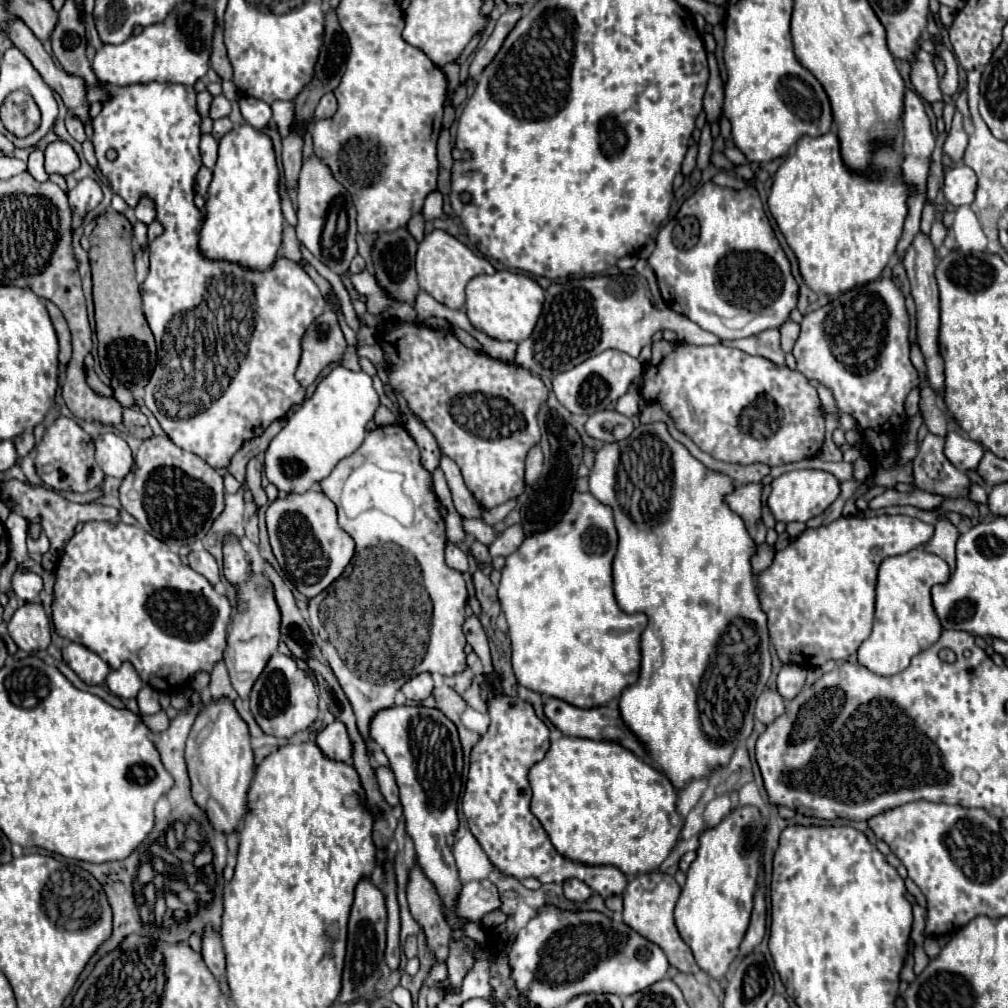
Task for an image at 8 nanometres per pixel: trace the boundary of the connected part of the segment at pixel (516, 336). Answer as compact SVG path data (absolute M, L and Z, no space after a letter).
M506 269L496 271L494 275L478 275L466 285L466 315L470 323L488 337L500 341L520 343L522 339L528 339L542 311L542 303L544 291L534 279Z

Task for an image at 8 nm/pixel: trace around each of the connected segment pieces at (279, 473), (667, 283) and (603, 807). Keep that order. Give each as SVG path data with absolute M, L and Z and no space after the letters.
M346 367L332 369L316 387L314 395L294 411L282 431L270 441L264 455L264 473L278 491L306 493L326 479L336 463L350 457L366 437L366 423L374 417L380 397L372 387L372 377Z
M708 181L682 203L675 219L686 215L696 217L700 223L698 243L690 249L678 249L672 241L672 231L662 227L656 249L648 257L650 267L654 261L666 305L726 341L780 327L798 303L798 283L764 213L758 191L750 185L738 191Z
M564 735L552 741L550 751L530 769L528 779L532 787L532 813L550 835L552 845L572 861L614 865L624 875L636 877L656 871L680 839L684 819L676 809L676 787L666 775L658 773L616 741L592 741Z

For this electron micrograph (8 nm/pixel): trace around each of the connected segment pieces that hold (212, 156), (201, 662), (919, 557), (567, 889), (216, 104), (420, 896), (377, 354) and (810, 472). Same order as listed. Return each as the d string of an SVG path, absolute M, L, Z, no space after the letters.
M202 135L200 153L202 153L202 163L208 169L214 169L216 159L218 159L218 141L214 137L210 137L210 135Z
M88 521L70 539L54 571L56 599L52 603L52 621L60 637L82 643L98 653L110 669L132 663L144 685L162 693L180 691L196 673L210 673L226 649L226 629L232 617L228 597L216 593L210 581L188 565L166 543L152 537L142 527L110 525L106 521Z
M912 549L904 555L888 557L878 571L876 617L870 637L858 649L858 663L876 675L896 675L908 669L910 661L932 647L942 635L942 623L932 605L932 587L946 583L950 571L944 559Z
M568 879L564 881L564 895L566 899L578 903L578 901L586 901L592 895L592 889L578 879Z
M218 95L218 97L212 101L210 117L212 117L212 119L222 119L222 117L228 117L228 115L230 115L230 101L228 101L224 95Z
M414 867L408 883L408 905L416 923L426 935L428 951L434 955L434 961L444 963L448 959L450 945L450 925L442 915L442 903L432 883L422 875L420 867Z
M362 345L362 347L358 347L358 357L366 357L372 363L384 365L382 363L382 349L378 345Z
M798 469L788 471L772 481L772 491L768 495L768 507L772 509L776 521L808 521L820 513L824 513L840 495L840 483L834 475L818 469Z

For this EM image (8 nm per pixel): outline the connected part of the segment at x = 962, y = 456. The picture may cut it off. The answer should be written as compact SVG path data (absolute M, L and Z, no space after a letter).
M950 431L946 435L944 455L960 471L974 471L982 459L982 455L984 455L984 447L980 443L956 433L956 431Z

